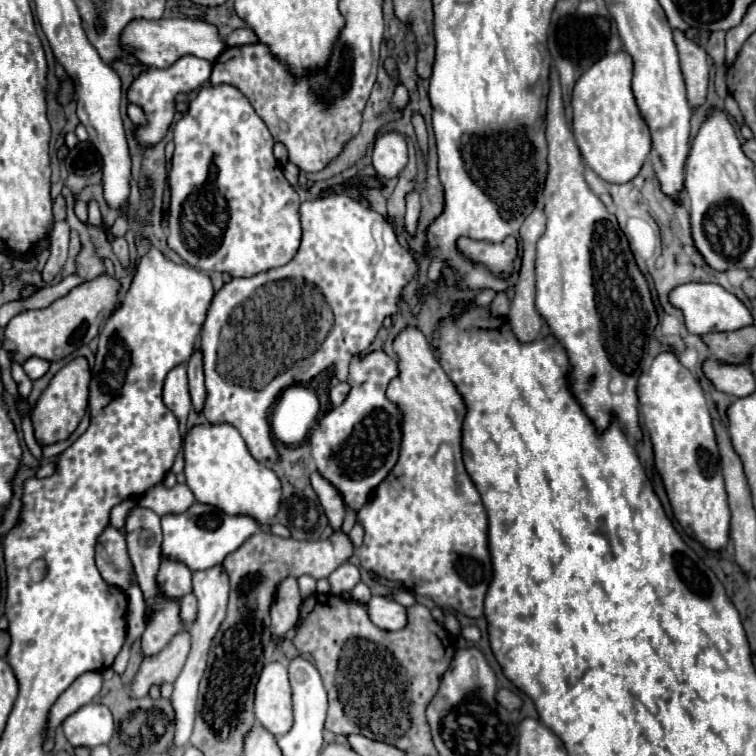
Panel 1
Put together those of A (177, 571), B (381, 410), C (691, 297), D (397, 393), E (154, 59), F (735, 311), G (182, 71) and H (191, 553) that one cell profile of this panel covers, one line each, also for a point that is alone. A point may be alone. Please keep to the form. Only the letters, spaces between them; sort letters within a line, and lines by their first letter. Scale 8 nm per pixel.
A
B
C F
D
E
G
H

